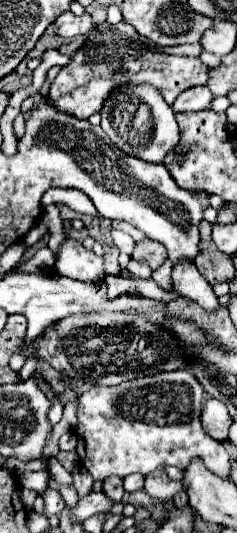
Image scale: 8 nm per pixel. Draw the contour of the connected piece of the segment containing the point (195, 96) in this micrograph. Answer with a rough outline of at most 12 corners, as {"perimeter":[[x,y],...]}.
{"perimeter":[[192,87],[174,101],[174,113],[210,109],[208,87]]}

